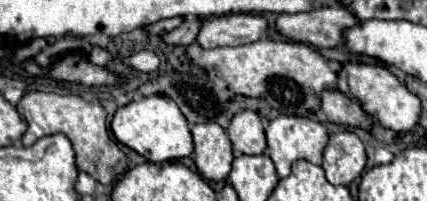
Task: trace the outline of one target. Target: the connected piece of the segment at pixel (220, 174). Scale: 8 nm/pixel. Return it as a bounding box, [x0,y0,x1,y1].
[194,122,232,180]

